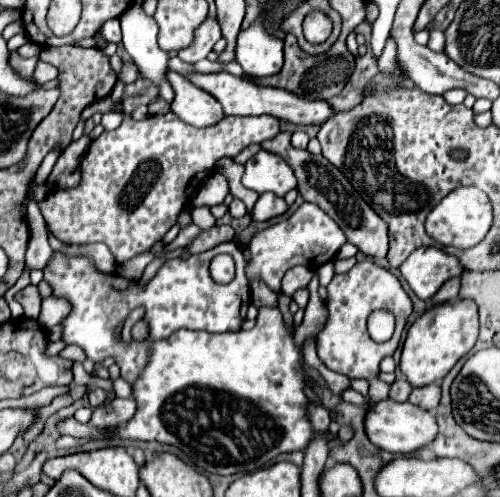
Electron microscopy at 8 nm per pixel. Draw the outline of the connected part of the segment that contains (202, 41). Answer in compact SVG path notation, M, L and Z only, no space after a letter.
M206 18L198 30L194 32L194 44L190 48L184 48L182 52L178 52L178 58L182 62L198 62L198 60L204 60L212 46L220 40L220 26L218 26L218 20L216 18Z

